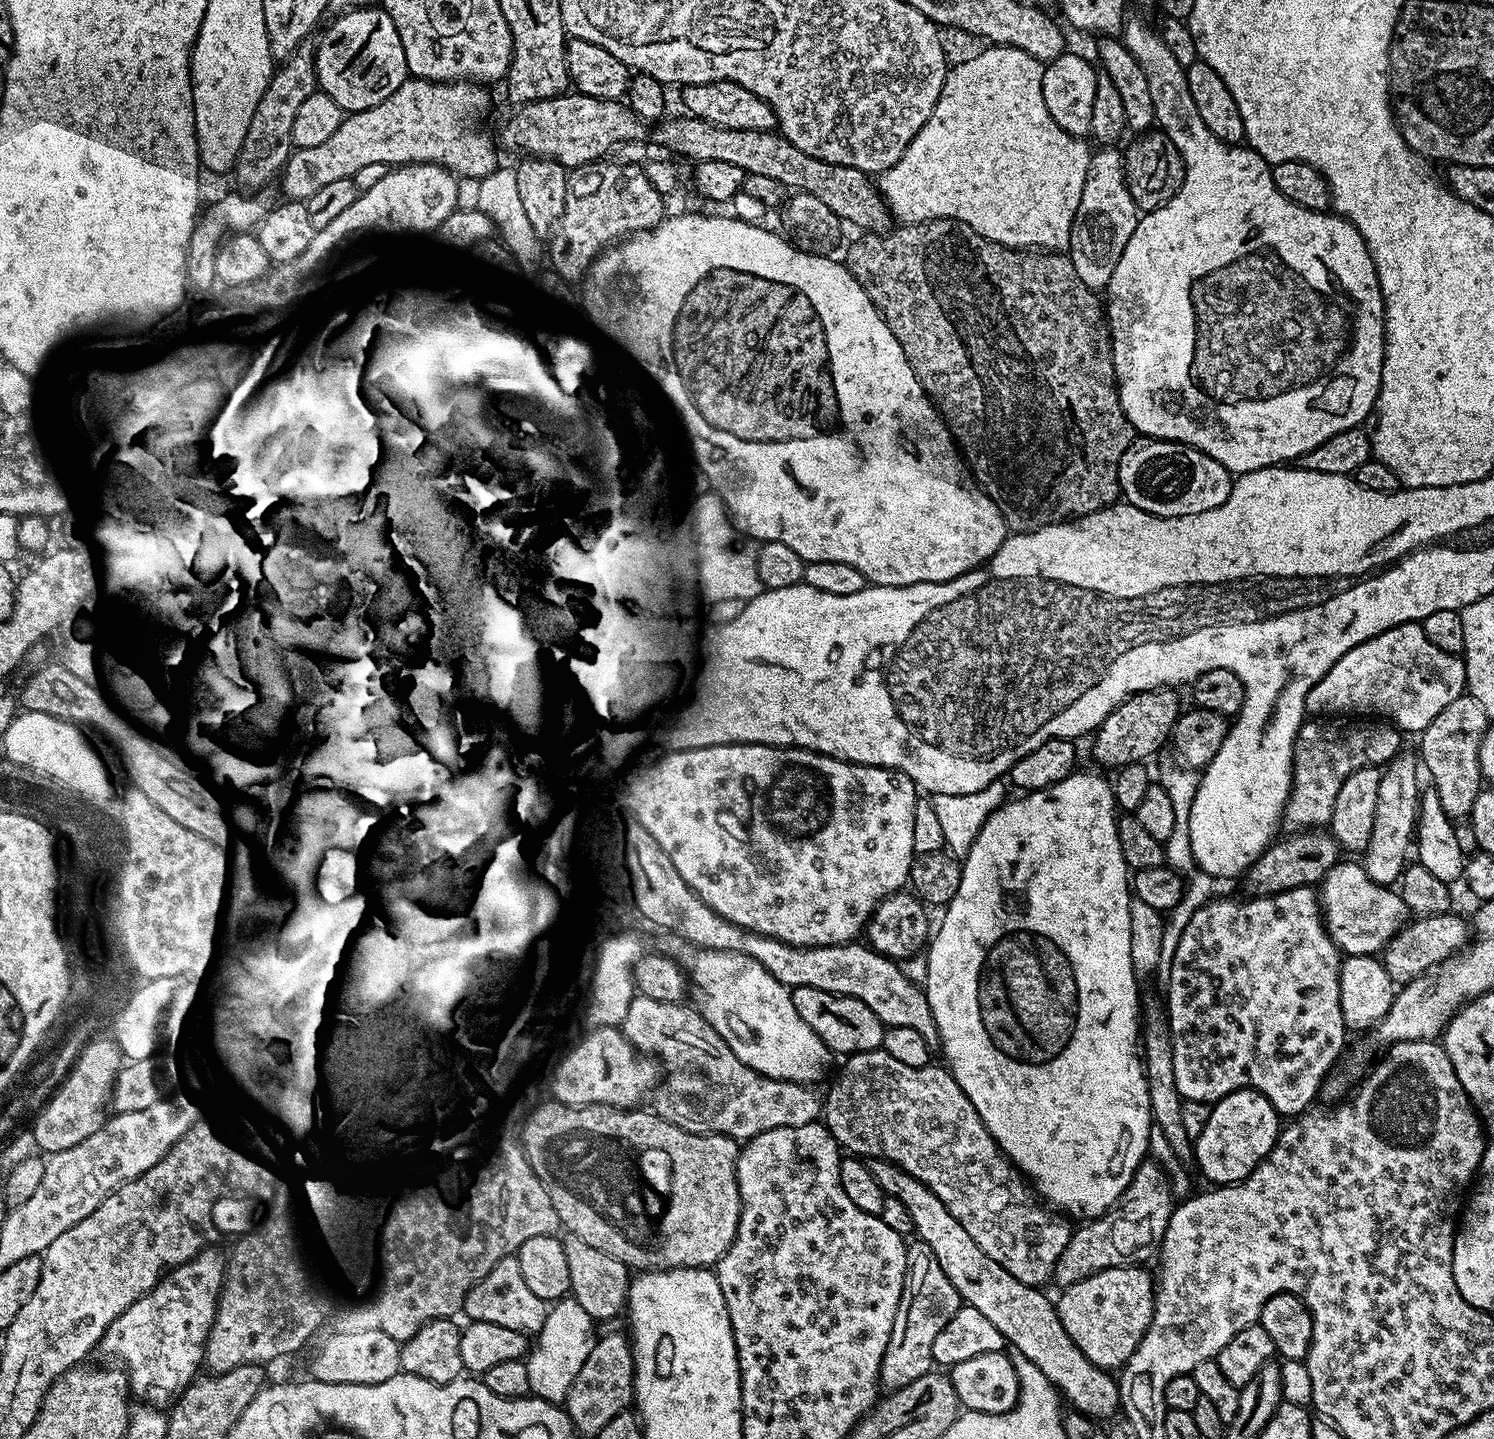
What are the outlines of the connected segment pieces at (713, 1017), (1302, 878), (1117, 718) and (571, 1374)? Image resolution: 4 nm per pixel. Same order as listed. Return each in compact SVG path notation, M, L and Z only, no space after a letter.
M687 942L677 945L676 952L674 951L675 959L687 970L695 987L697 984L701 994L708 999L708 1005L702 1008L704 1019L710 1022L712 1029L734 1050L738 1059L755 1072L761 1072L772 1080L789 1080L792 1084L812 1086L815 1085L815 1080L823 1078L828 1063L834 1059L833 1053L822 1038L802 1020L798 1010L794 1008L792 989L787 984L780 982L766 966L762 966L762 962L749 956L737 952L697 948Z
M1305 830L1293 832L1285 837L1285 840L1277 839L1244 873L1242 883L1248 887L1249 897L1276 896L1280 892L1289 892L1295 888L1319 885L1338 862L1338 845L1331 831Z
M1171 687L1155 688L1149 692L1139 692L1137 696L1129 696L1123 704L1119 704L1107 718L1100 723L1094 733L1096 745L1092 752L1100 764L1112 770L1119 770L1127 764L1138 764L1147 761L1165 743L1169 743L1176 719L1182 714L1180 700Z
M557 1300L549 1307L548 1317L537 1337L538 1348L535 1347L526 1362L530 1370L530 1393L535 1399L563 1401L578 1370L582 1370L582 1362L590 1358L590 1350L596 1345L596 1328L590 1314L586 1314L576 1300Z

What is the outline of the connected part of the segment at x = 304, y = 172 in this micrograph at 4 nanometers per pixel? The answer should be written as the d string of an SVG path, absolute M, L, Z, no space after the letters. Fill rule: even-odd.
M421 78L401 79L380 103L373 104L371 108L364 108L361 112L345 115L338 128L324 142L289 151L288 160L286 156L282 164L285 192L283 195L289 200L307 201L308 196L314 194L314 190L318 190L321 184L337 180L340 176L351 177L356 174L352 172L358 171L359 168L368 168L371 164L399 166L409 162L433 161L443 164L445 168L461 177L489 176L498 166L496 144L488 137L487 130L480 128L479 122L476 121L480 112L488 108L488 92L476 84L479 83L468 78L457 78L451 82Z

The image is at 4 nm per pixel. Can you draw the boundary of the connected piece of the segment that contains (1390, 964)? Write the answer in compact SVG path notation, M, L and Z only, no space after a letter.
M1449 910L1440 916L1416 916L1394 934L1382 953L1384 969L1386 974L1390 974L1393 985L1403 986L1424 976L1469 943L1469 921L1454 913L1455 911Z

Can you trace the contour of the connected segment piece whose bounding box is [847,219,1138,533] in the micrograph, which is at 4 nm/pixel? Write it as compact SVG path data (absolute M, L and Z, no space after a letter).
M926 220L896 226L887 232L864 232L857 236L860 237L857 238L856 245L853 246L852 253L848 256L849 261L847 260L852 275L860 283L862 290L866 290L866 294L872 299L872 305L880 311L881 316L884 317L885 322L890 326L890 330L898 338L898 342L902 346L902 350L906 354L910 366L916 371L916 377L924 383L924 389L936 401L941 416L948 421L948 427L952 429L952 439L956 441L965 461L970 465L984 491L1000 505L1000 511L1004 513L1004 518L1008 521L1009 529L1013 533L1033 532L1035 528L1044 528L1048 524L1063 524L1081 516L1089 516L1092 512L1109 508L1111 504L1117 503L1122 496L1120 490L1120 463L1128 452L1128 449L1133 447L1138 433L1133 428L1132 423L1126 418L1126 414L1120 405L1120 386L1116 382L1116 366L1114 364L1114 358L1112 357L1112 330L1109 328L1106 319L1105 305L1102 303L1101 297L1099 300L1096 297L1099 295L1093 289L1088 288L1086 282L1082 282L1082 278L1078 278L1078 270L1074 270L1074 262L1072 261L1071 255L1061 254L1056 250L1021 250L1018 248L1007 248L1004 244L986 239L982 234L975 232L969 224L962 223L961 220Z

